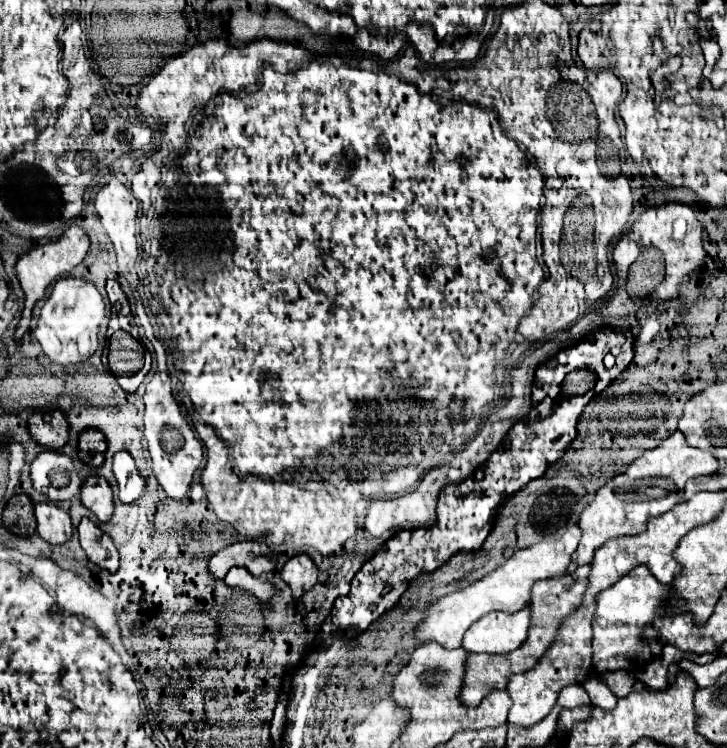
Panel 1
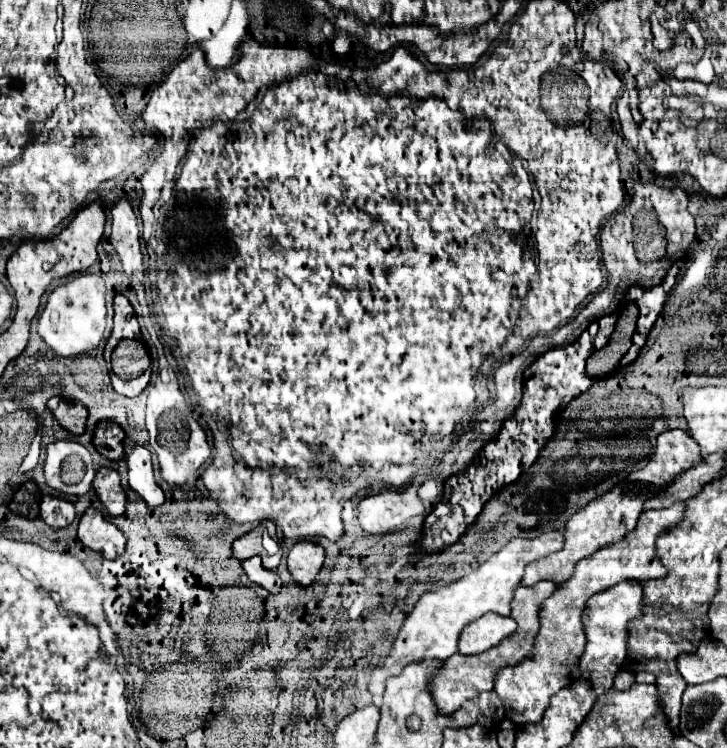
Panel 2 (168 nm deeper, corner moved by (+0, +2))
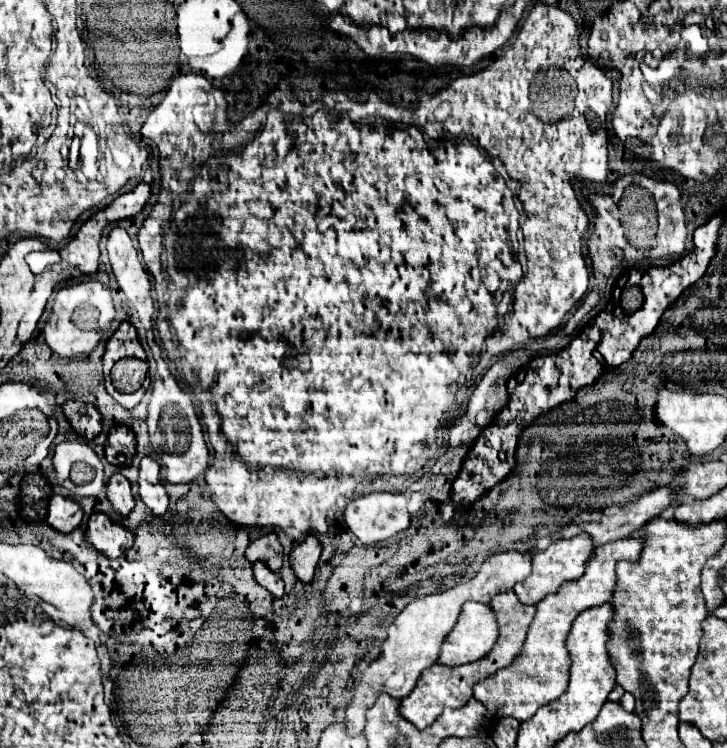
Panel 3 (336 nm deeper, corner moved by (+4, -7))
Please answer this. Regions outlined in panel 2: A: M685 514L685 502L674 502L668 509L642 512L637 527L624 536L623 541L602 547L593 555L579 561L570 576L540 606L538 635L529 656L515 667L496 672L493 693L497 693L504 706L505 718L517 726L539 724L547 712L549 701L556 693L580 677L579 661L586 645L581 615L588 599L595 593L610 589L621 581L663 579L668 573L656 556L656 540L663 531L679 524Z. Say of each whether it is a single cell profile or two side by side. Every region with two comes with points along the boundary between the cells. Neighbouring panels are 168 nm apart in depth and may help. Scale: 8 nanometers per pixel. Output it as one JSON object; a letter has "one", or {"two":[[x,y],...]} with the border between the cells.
{"A":"one"}

